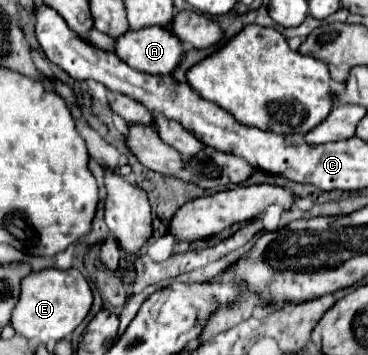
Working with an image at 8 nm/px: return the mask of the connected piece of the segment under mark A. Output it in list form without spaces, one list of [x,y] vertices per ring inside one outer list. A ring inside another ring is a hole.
[[[163,27],[127,31],[127,35],[115,39],[115,53],[129,67],[151,75],[171,75],[185,59],[183,43]]]

